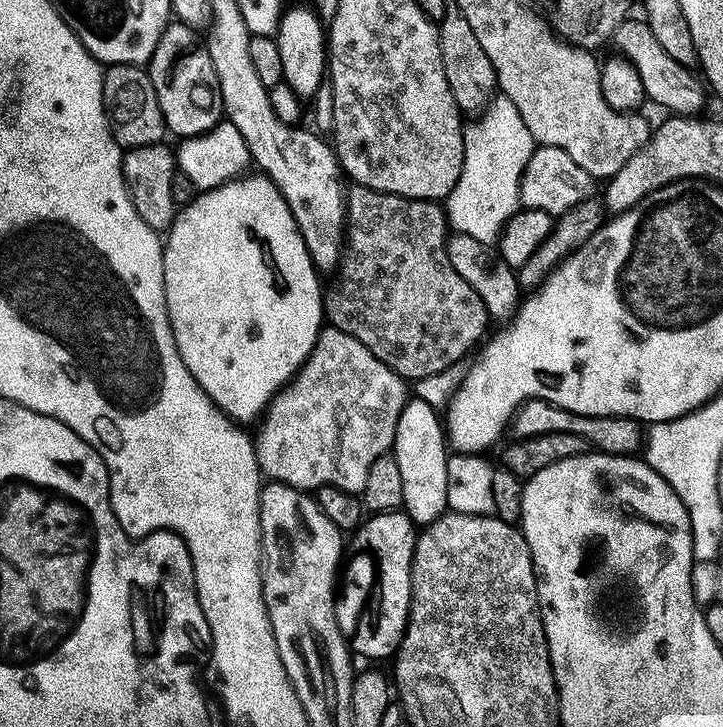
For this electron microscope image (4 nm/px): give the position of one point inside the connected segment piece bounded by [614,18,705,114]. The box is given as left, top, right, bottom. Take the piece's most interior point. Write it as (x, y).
(665, 81)

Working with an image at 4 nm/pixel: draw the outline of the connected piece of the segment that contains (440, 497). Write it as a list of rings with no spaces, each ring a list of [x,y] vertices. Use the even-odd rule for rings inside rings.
[[[409,399],[398,418],[390,452],[395,456],[398,471],[402,474],[403,512],[417,526],[434,523],[449,511],[446,488],[450,448],[446,443],[446,428],[442,423],[441,413],[425,400]]]

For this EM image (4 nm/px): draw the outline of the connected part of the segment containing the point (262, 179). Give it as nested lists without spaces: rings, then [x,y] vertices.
[[[264,174],[258,176],[245,175],[243,178],[229,180],[219,188],[201,191],[188,205],[177,211],[170,227],[167,229],[168,240],[163,241],[164,253],[164,297],[168,307],[168,320],[172,323],[172,333],[176,339],[176,349],[186,362],[190,374],[196,372],[196,356],[212,356],[212,336],[260,336],[260,348],[296,348],[300,356],[309,356],[314,350],[316,339],[320,337],[322,325],[325,323],[324,301],[322,299],[322,284],[318,277],[318,269],[312,263],[311,255],[304,245],[302,234],[296,225],[291,210],[283,198],[283,194],[276,188],[275,183]]]

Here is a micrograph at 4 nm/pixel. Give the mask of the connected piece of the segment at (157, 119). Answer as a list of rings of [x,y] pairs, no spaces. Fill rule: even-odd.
[[[130,64],[109,67],[104,72],[104,106],[112,126],[112,137],[121,149],[159,144],[165,139],[164,115],[158,106],[152,79],[143,67]]]

